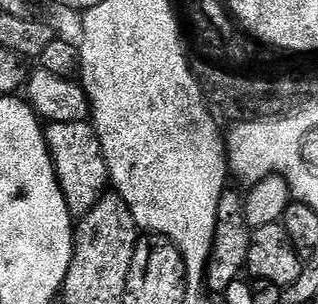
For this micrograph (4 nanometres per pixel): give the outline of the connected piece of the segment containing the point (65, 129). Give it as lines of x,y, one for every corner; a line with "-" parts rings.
87,121
50,122
46,126
46,137
48,151
56,169
56,179
64,193
69,212
73,216
88,214
110,182
108,165
102,156
102,148
95,130

